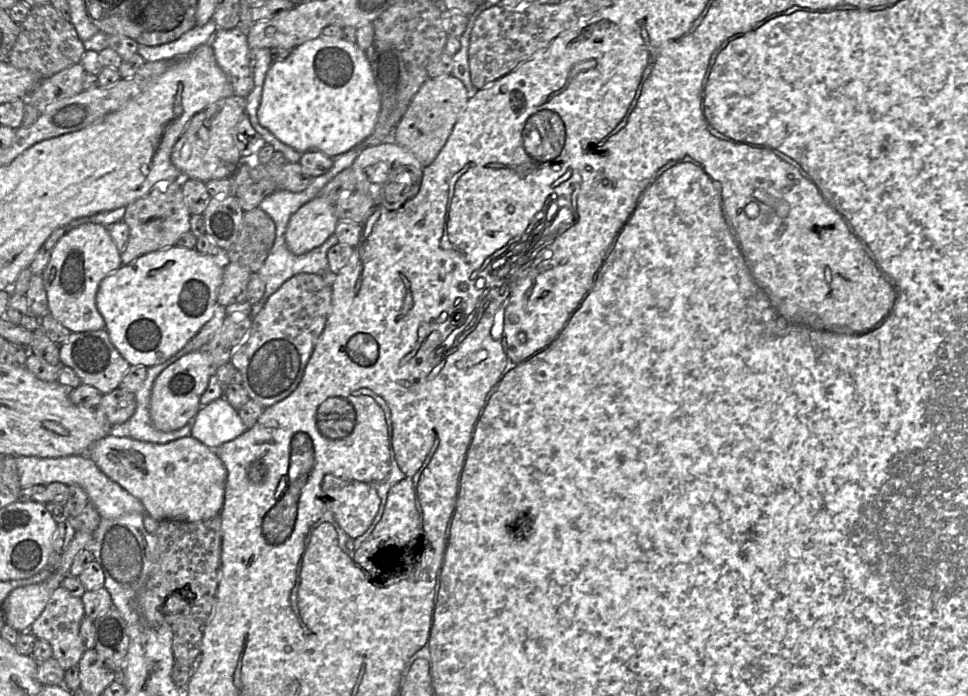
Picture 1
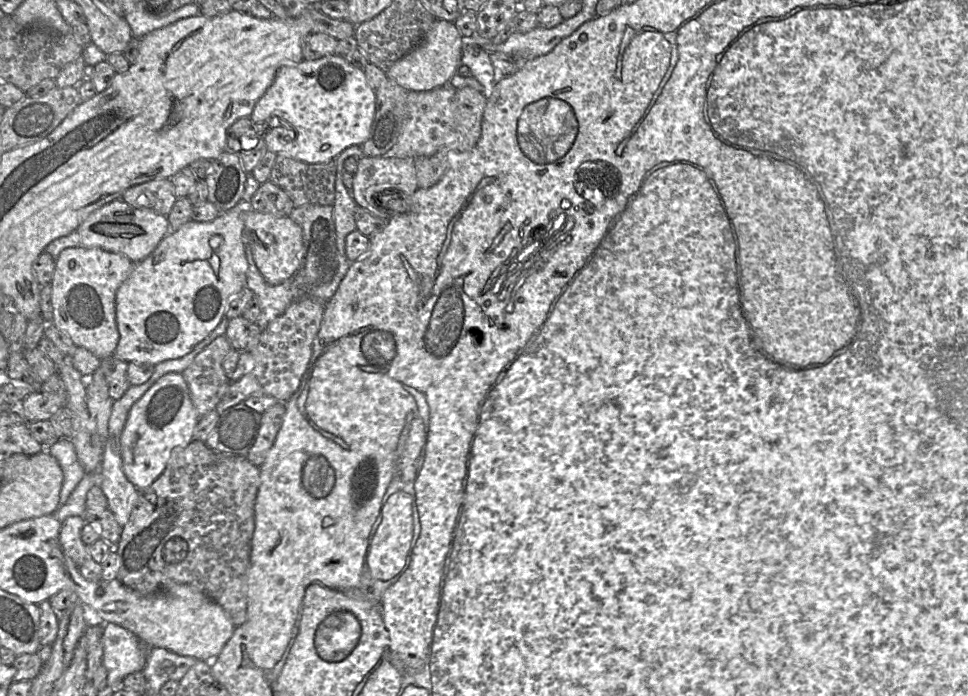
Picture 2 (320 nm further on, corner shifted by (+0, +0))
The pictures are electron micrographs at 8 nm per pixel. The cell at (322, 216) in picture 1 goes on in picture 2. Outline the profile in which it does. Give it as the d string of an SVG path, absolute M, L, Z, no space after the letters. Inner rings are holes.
M245 207L244 246L247 241L254 261L264 279L271 285L281 284L297 273L303 260L303 231L289 216L274 216Z

